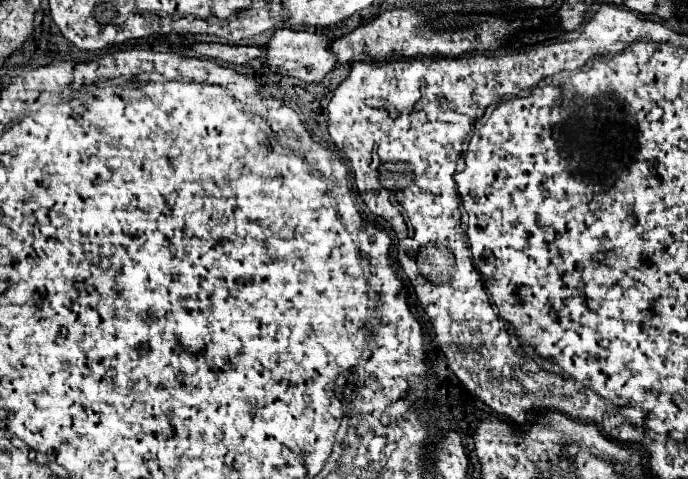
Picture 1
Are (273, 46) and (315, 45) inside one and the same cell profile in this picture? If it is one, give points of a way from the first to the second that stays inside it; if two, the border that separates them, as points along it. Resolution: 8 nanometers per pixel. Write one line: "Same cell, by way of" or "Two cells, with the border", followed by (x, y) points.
Same cell, by way of (308, 38)

